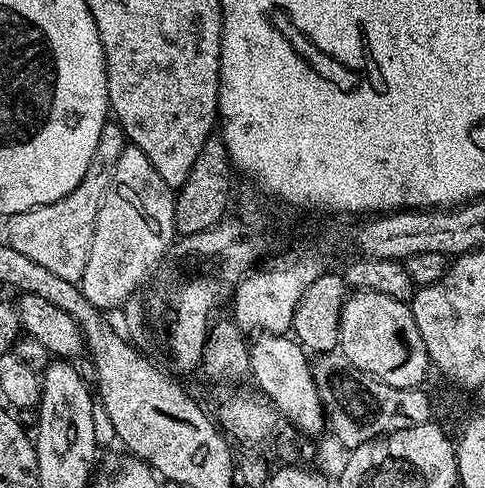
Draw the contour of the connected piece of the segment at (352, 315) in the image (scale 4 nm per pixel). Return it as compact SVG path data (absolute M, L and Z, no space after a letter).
M354 291L347 294L340 313L338 334L341 354L356 369L368 373L373 379L384 381L396 389L422 387L426 374L431 374L432 364L424 349L424 337L416 329L409 302L388 297L388 293Z

